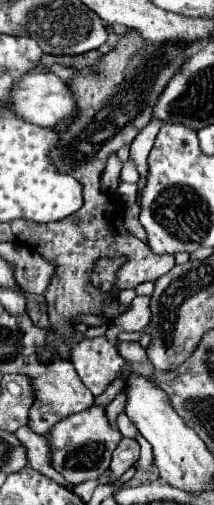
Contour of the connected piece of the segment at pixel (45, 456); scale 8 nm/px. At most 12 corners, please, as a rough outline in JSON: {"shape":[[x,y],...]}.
{"shape":[[28,425],[16,431],[28,449],[30,467],[68,487],[52,469],[52,451],[44,435]]}

